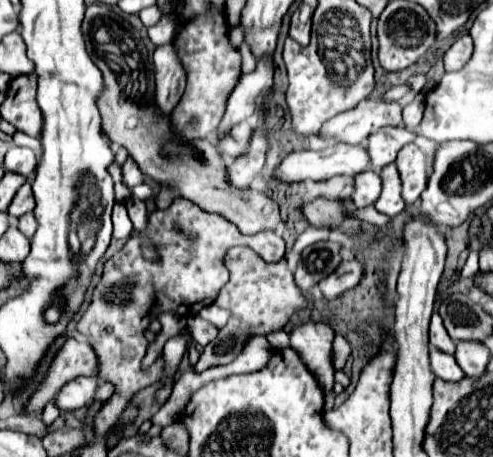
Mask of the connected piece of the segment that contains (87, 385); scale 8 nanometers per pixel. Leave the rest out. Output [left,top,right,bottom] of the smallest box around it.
[57,376,99,412]

